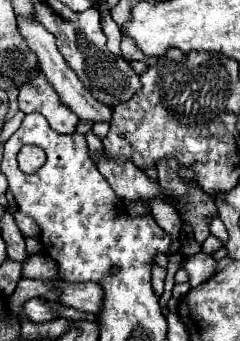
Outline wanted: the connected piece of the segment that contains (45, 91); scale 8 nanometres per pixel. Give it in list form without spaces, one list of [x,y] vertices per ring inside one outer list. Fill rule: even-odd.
[[[40,70],[20,88],[18,104],[22,112],[40,112],[58,134],[72,134],[76,130],[78,116],[60,102],[58,92]]]

